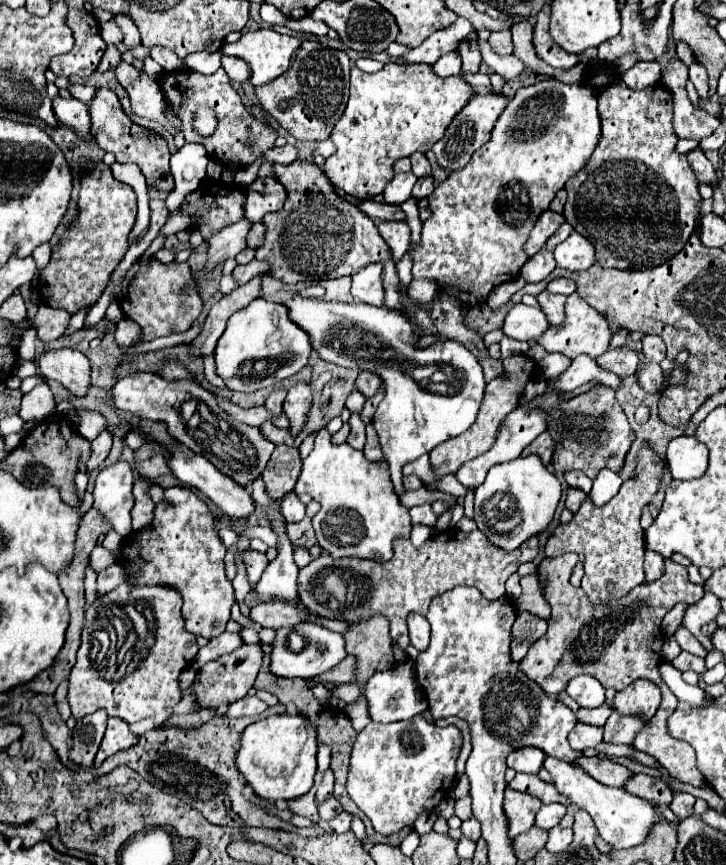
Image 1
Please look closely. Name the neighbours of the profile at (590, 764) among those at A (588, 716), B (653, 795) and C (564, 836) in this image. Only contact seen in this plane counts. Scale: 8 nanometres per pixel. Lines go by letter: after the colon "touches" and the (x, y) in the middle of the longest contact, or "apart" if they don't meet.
A: apart
B: touches (625, 780)
C: apart

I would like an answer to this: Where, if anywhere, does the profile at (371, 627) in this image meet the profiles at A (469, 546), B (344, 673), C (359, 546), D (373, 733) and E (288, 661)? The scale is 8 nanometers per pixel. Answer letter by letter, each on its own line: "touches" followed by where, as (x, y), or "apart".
A: touches (389, 627)
B: touches (353, 665)
C: apart
D: apart
E: touches (344, 645)

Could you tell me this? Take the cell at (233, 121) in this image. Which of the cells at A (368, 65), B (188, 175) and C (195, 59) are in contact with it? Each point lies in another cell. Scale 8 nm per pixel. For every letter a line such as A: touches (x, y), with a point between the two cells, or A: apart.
A: apart
B: touches (202, 146)
C: touches (201, 72)

